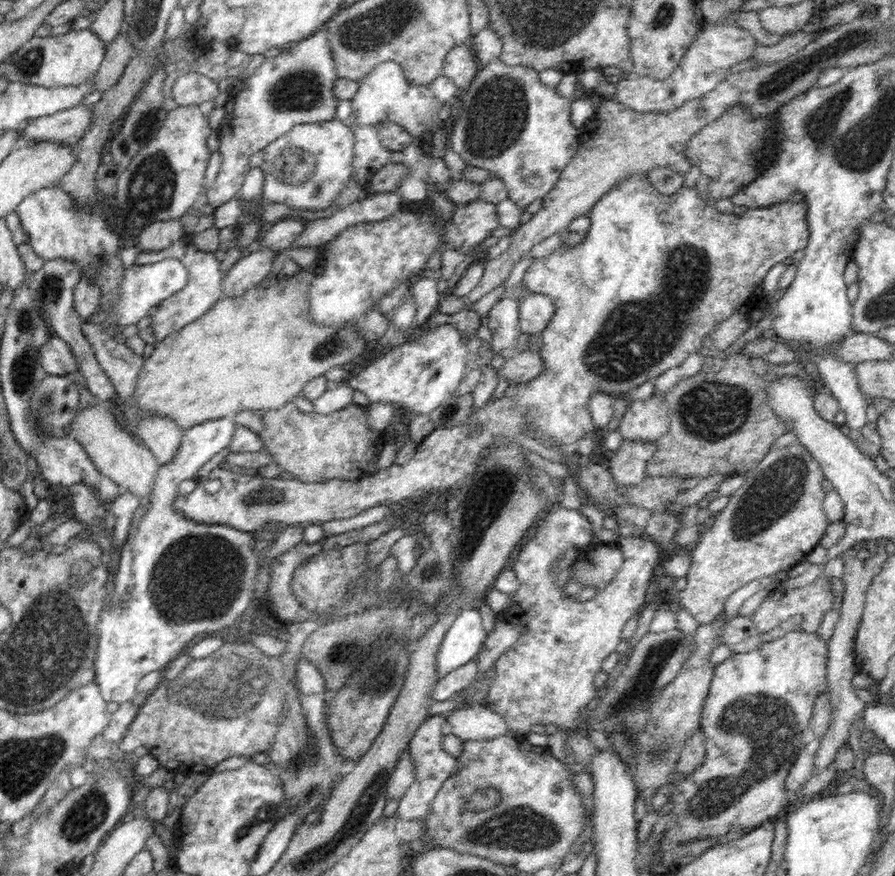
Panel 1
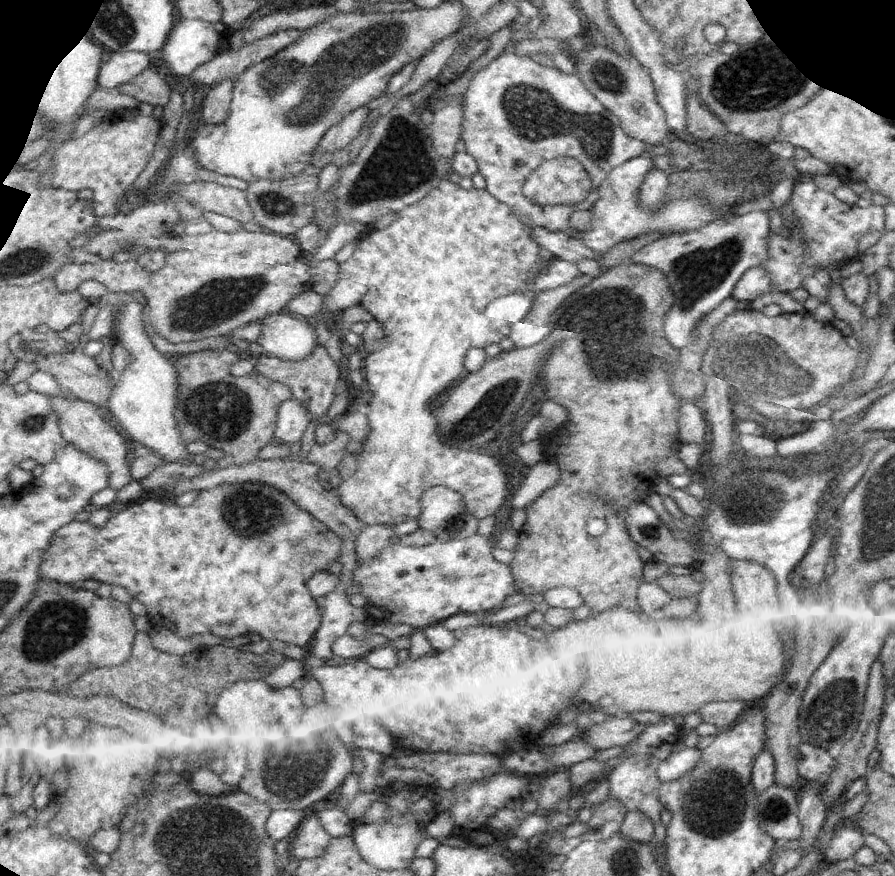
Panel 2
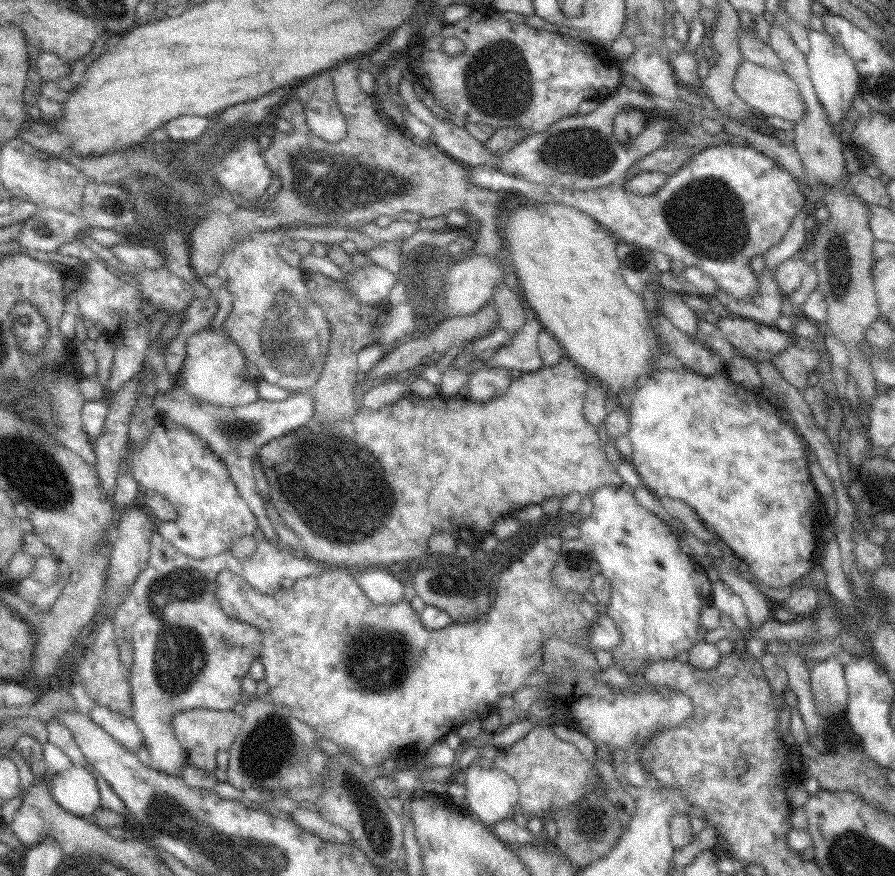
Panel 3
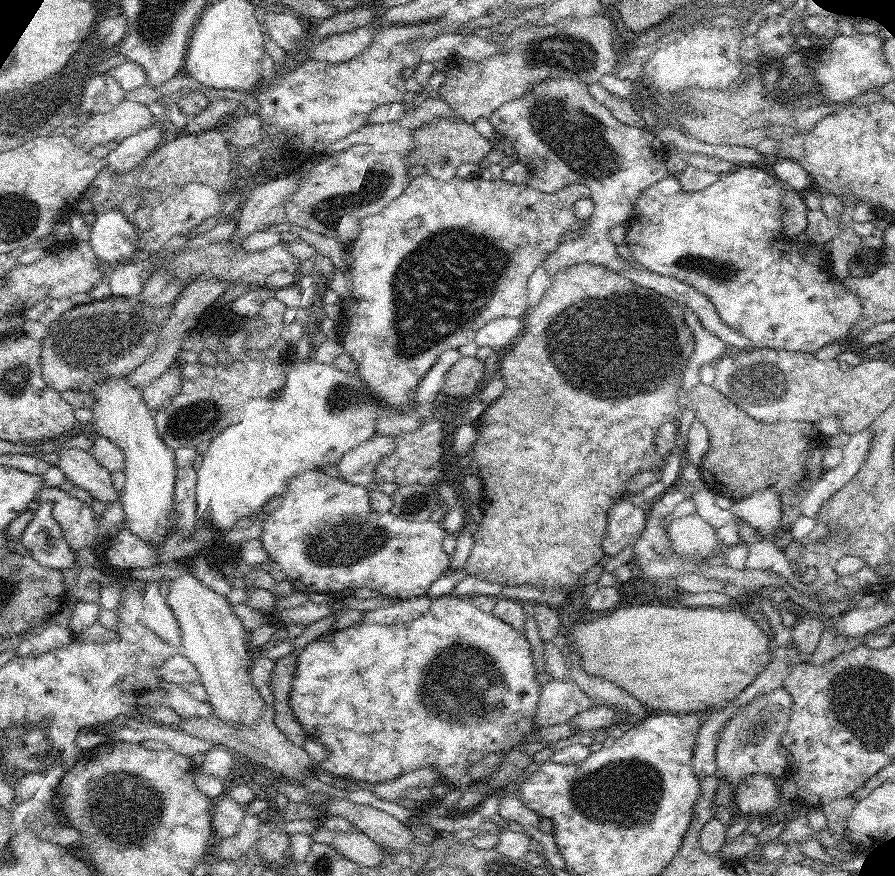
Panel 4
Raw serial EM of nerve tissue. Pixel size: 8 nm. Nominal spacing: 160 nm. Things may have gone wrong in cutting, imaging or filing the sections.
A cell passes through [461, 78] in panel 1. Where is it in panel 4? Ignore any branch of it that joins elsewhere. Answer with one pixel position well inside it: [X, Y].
[226, 821]

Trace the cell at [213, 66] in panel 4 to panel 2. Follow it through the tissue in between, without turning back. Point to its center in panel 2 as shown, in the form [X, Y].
[189, 43]

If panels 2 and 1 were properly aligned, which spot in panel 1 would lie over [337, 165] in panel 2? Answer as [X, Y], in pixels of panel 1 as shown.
[679, 694]

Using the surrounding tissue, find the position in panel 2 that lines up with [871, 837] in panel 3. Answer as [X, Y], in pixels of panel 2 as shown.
[75, 651]

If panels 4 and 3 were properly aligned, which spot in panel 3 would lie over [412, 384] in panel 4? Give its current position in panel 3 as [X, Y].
[480, 628]

